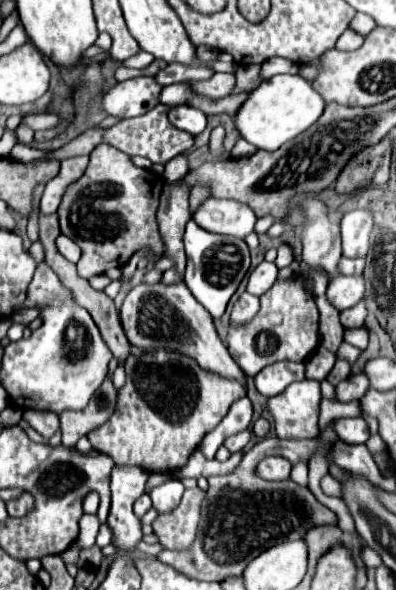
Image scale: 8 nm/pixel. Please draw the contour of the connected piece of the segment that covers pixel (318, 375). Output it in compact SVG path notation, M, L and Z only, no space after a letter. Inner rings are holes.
M317 347L315 353L305 361L305 377L323 381L333 365L335 365L335 353L327 351L325 347Z

